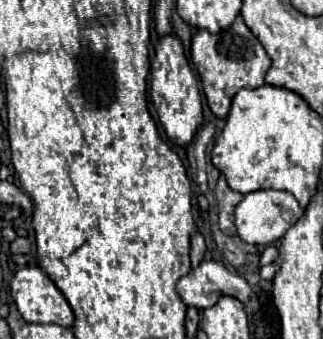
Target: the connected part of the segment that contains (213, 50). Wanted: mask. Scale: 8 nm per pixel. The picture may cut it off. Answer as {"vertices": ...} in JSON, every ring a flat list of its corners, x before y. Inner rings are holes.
{"vertices":[[240,16,228,30,224,30,220,34,212,34,208,30,198,32,192,40,192,60,200,74,206,102,208,102,212,114,218,118,228,116,230,102,238,90,262,86,266,70,270,68,270,58,268,58,266,50,262,48,258,38,250,32,250,28,244,24,244,20]]}

